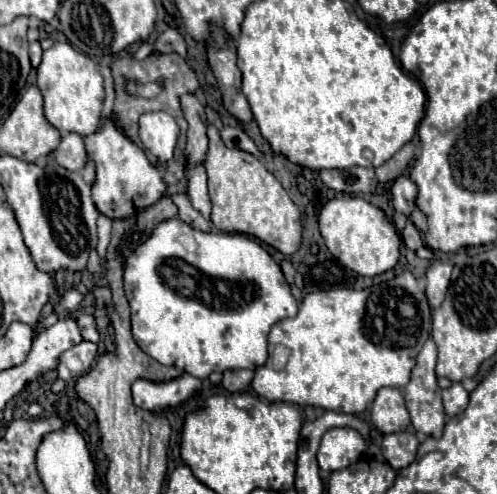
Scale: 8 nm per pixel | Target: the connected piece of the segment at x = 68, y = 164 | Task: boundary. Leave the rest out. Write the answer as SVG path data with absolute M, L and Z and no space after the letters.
M79 133L63 135L59 147L55 149L55 161L69 171L83 171L85 161L87 161L83 137Z

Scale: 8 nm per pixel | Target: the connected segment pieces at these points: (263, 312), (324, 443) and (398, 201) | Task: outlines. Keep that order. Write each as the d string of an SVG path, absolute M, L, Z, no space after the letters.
M169 219L163 221L153 235L135 249L135 253L127 259L125 263L125 295L131 305L131 325L133 325L133 337L137 345L157 359L163 365L173 365L197 379L209 377L213 371L227 371L227 369L257 369L267 361L267 333L273 323L285 319L285 317L295 317L297 315L297 301L289 291L289 283L283 277L281 267L275 263L275 259L261 247L257 239L242 233L224 232L203 232L191 229L187 223Z
M351 427L329 429L321 439L317 461L323 471L337 471L362 459L366 450L367 445L359 431Z
M401 175L397 177L397 181L393 181L391 189L391 203L397 211L409 215L413 209L415 209L415 195L417 195L417 185L407 177L407 175Z

